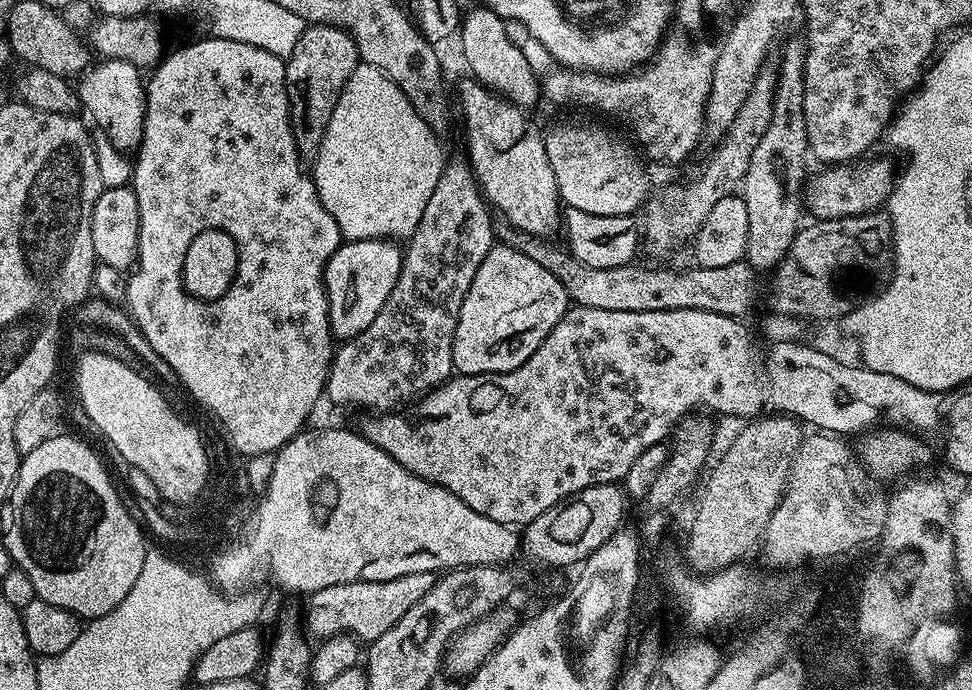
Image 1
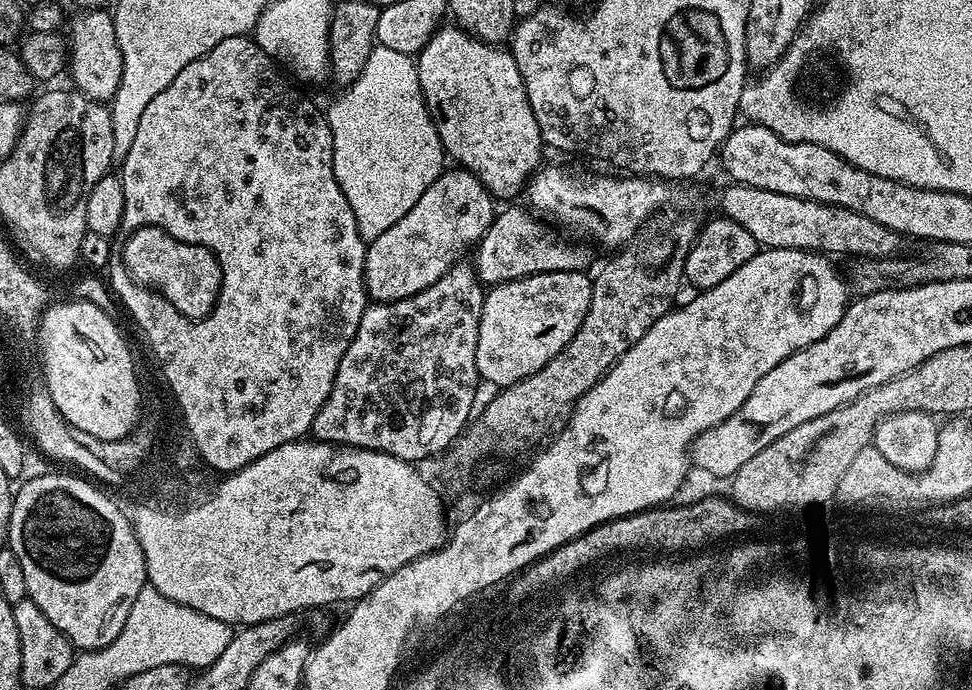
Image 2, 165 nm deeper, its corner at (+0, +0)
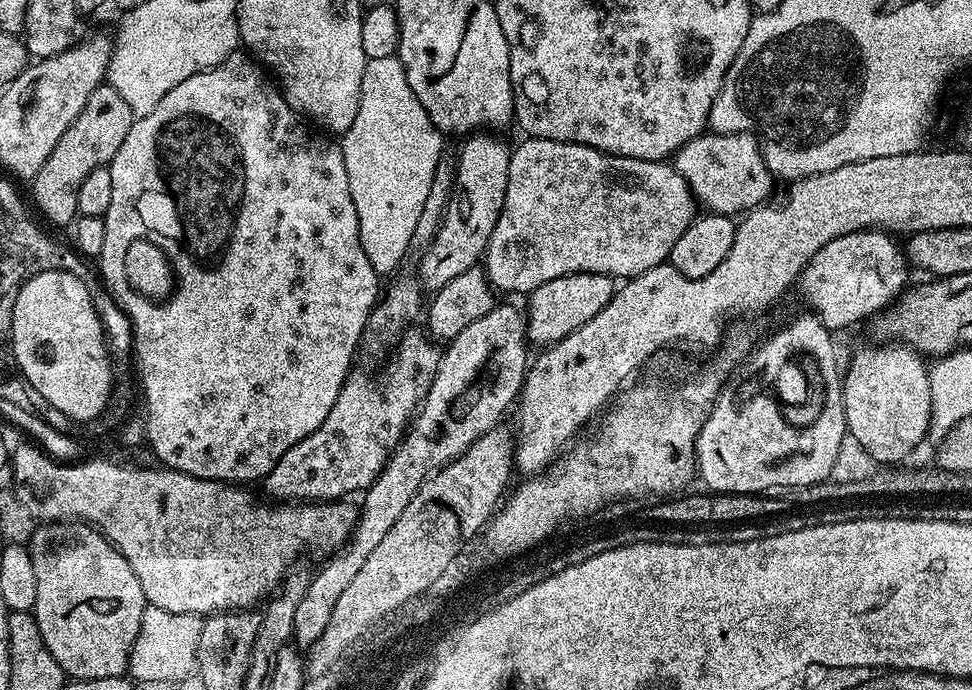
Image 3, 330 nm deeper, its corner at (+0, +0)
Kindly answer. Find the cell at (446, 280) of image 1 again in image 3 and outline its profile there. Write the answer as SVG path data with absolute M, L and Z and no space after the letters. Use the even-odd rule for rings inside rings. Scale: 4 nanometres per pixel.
M423 331L411 332L395 345L388 372L377 376L349 372L326 422L278 458L262 481L273 501L332 502L347 497L347 492L366 490L376 481L424 403L440 365L441 349Z

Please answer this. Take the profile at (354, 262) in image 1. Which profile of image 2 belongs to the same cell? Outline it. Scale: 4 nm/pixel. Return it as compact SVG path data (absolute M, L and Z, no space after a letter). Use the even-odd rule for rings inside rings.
M452 166L441 172L440 176L426 190L426 194L422 194L422 198L418 198L418 202L414 202L414 206L402 218L398 218L398 222L394 222L394 226L390 226L390 230L385 230L382 234L378 234L378 238L367 241L364 250L364 288L368 292L369 301L379 302L382 304L390 304L394 300L405 300L414 294L418 294L422 290L426 290L430 286L434 286L434 282L438 282L438 278L442 278L442 274L446 274L446 270L450 270L461 259L460 256L464 251L471 249L480 243L480 238L484 231L492 222L492 217L496 215L498 208L494 203L494 197L489 192L487 186L478 179L472 172L467 172L465 168Z

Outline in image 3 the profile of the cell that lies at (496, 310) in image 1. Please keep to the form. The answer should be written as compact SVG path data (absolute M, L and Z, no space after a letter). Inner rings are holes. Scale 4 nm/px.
M580 272L576 276L554 278L550 282L546 282L546 286L538 286L538 290L534 290L527 297L527 339L533 345L540 344L539 346L557 344L559 340L566 338L566 334L578 330L578 326L590 322L590 318L594 318L594 314L598 314L598 310L606 307L612 300L613 291L613 277L593 272Z

